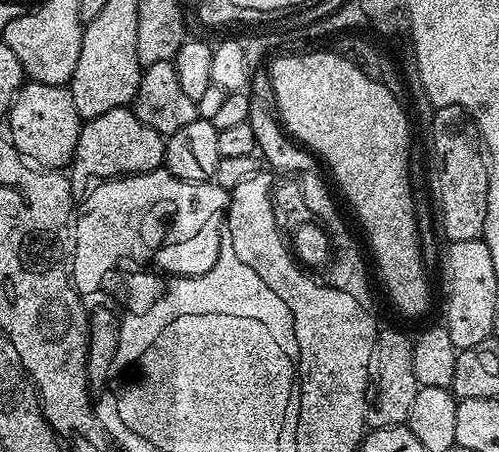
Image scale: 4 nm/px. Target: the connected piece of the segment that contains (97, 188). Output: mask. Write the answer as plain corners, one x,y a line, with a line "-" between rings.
161,168
149,174
129,174
123,178
110,178
93,185
83,195
80,214
79,242
120,242
120,250
108,250
108,254
130,254
124,246
144,248
144,240
150,236
168,236
168,242
176,236
194,236
194,232
212,216
212,212
226,212
229,191
211,182
187,182
178,180

